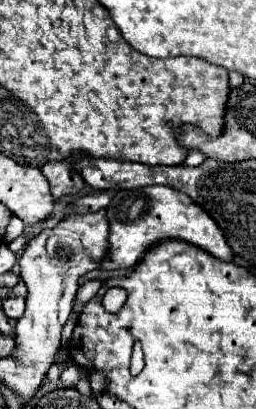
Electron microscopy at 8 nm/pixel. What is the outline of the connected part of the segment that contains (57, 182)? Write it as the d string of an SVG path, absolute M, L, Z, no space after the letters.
M69 158L69 160L55 162L55 164L49 162L41 168L43 176L51 184L53 198L59 198L65 194L77 194L83 188L85 182L81 180L81 176L77 172L73 172L73 168L71 168L73 162L75 162L75 158Z

